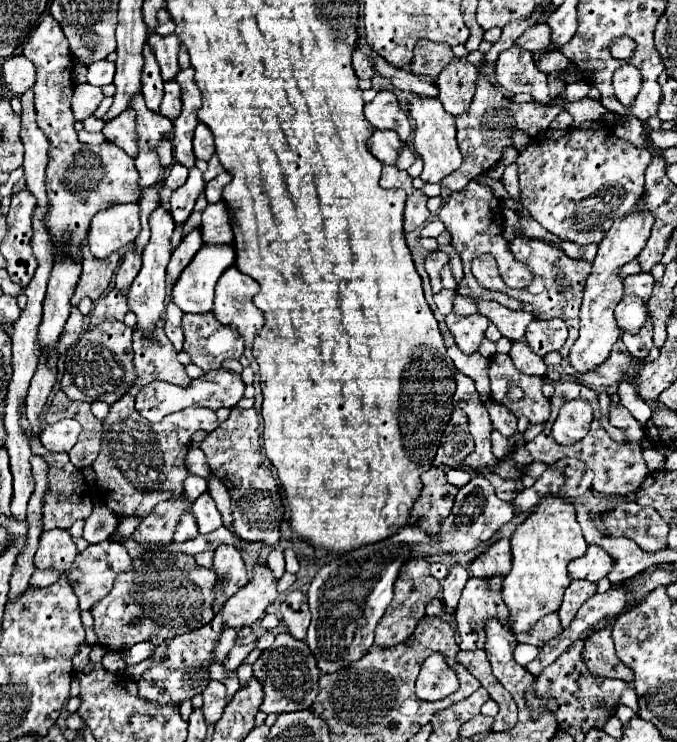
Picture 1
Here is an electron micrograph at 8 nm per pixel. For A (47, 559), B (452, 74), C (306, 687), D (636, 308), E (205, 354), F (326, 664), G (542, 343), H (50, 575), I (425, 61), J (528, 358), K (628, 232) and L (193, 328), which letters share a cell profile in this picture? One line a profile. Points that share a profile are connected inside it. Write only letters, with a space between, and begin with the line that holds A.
A
B
C
D
E L
F
G
H
I
J
K

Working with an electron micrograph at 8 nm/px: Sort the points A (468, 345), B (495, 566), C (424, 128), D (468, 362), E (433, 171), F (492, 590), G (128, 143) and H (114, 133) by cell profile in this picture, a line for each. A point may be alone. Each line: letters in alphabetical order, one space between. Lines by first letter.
A
B
C E
D
F
G H

